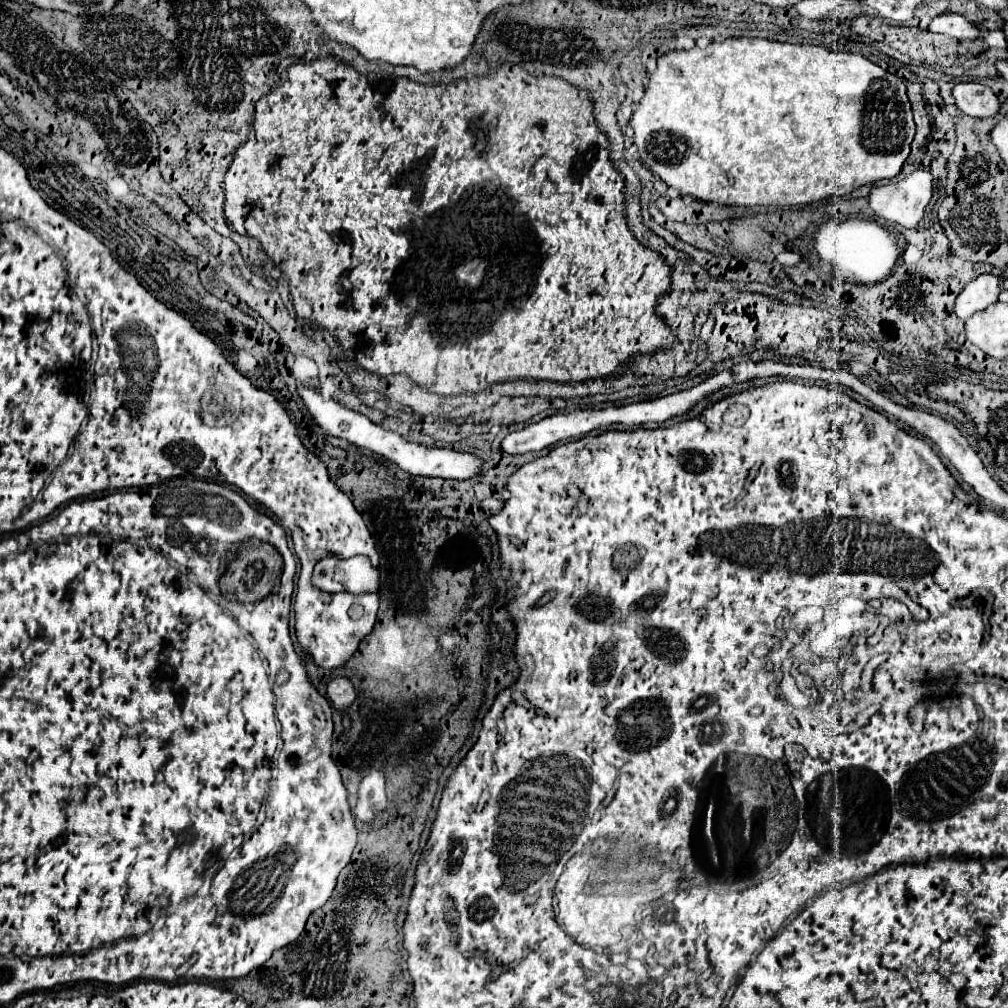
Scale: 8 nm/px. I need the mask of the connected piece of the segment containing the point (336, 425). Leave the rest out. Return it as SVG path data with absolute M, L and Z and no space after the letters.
M297 385L299 395L305 403L305 407L309 409L309 415L313 417L313 421L329 435L347 439L349 443L355 443L359 447L371 449L387 459L391 459L393 463L397 463L403 471L411 473L411 475L425 475L425 477L443 477L443 479L469 479L473 475L477 475L483 467L483 461L479 461L477 457L469 455L469 453L457 453L453 449L441 449L441 447L427 447L427 445L419 445L419 443L407 443L401 435L393 433L393 431L385 431L381 425L375 425L373 421L369 421L365 415L351 411L343 405L339 405L333 399L325 399L321 397L321 393L315 393L303 385Z

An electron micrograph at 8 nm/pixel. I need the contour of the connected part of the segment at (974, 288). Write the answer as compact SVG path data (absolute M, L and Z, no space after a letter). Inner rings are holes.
M991 273L979 275L971 283L967 283L967 287L957 295L955 315L959 315L961 319L971 317L975 311L981 311L987 305L995 303L1001 289L1003 289L1003 279L1001 277L995 277Z

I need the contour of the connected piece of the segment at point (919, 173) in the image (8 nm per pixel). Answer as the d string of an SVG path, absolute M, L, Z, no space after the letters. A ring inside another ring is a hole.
M917 169L901 181L871 187L869 207L877 217L883 217L889 223L917 227L917 221L923 219L923 211L931 201L931 191L931 173Z

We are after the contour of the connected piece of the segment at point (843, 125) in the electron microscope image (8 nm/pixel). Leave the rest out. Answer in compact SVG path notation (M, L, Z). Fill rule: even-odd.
M729 37L721 43L711 41L705 49L695 45L689 51L669 51L661 55L657 59L657 69L649 75L645 95L639 101L635 113L631 115L629 125L633 127L633 143L639 149L641 163L647 165L653 173L657 173L667 187L677 189L679 195L697 197L699 201L717 201L719 205L741 205L741 207L803 205L833 195L847 195L865 183L893 179L901 171L901 165L909 155L909 145L915 135L911 103L905 93L905 83L897 75L877 67L859 53L831 51L821 45L793 45L793 43L779 43L779 41L755 39L755 37ZM657 115L665 115L665 121L657 121ZM871 123L873 129L865 127Z

